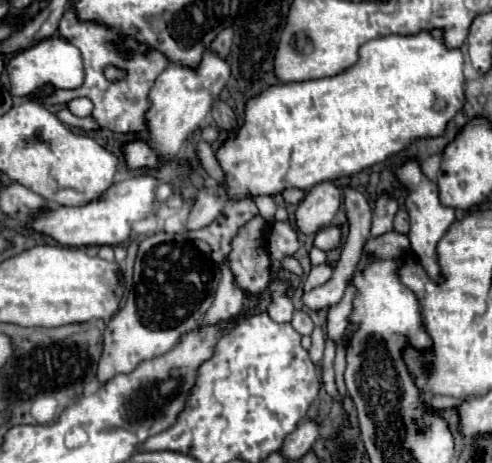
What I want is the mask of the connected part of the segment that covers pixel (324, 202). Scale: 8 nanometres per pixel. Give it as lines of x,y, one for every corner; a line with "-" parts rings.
332,180
316,184
296,210
296,226
304,234
314,234
332,222
342,204
342,188

